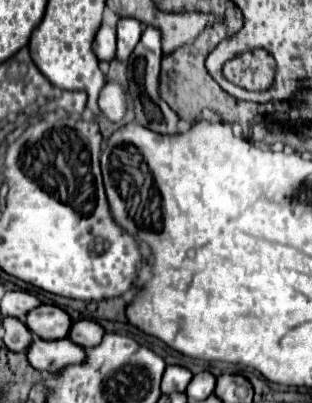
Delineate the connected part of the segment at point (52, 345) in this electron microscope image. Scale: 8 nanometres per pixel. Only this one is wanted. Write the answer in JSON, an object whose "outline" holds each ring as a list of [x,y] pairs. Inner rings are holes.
{"outline":[[[34,336],[26,350],[30,364],[40,372],[58,372],[66,364],[76,364],[84,356],[84,348],[76,346],[68,338],[62,340],[42,340]]]}

